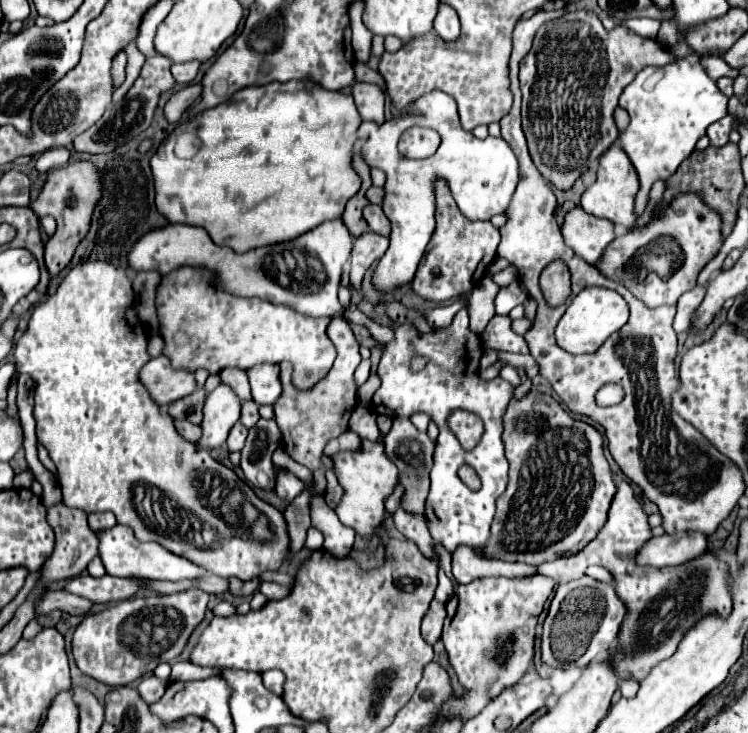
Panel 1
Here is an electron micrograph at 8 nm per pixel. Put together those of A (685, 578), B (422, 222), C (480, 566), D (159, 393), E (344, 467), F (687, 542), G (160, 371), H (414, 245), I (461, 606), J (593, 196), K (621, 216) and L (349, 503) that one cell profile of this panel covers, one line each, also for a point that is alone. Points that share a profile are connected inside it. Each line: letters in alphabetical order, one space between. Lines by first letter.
A
B H
C
D G
E L
F
I
J K

